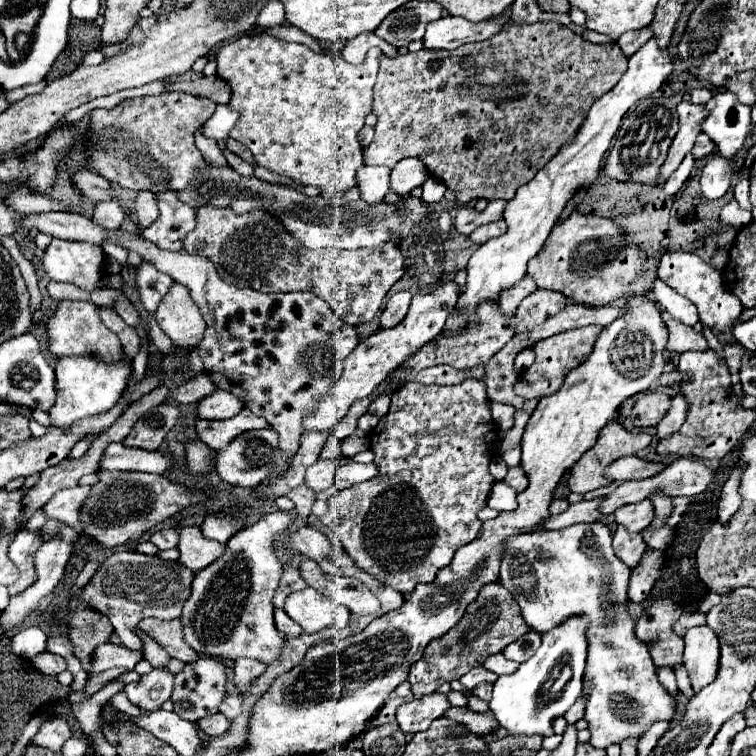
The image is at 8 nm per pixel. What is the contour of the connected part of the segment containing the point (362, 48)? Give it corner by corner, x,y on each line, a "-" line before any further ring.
361,33
359,37
353,37
351,41
345,43
345,47
341,49
341,57
347,63
361,63
371,47
379,47
389,57
395,57
397,55
397,47
389,45
387,41
383,41
375,33

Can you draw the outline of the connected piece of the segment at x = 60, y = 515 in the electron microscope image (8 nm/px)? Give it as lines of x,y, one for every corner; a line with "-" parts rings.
73,487
73,489
61,489
51,497
51,501
43,507
49,519
57,519
65,525
71,525
77,533
83,531
83,523
79,521
79,509
83,507
83,501
89,497
91,487

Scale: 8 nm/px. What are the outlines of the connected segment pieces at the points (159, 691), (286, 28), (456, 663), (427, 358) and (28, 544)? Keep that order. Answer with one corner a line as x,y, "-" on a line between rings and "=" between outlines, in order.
157,667
151,673
143,675
139,681
129,683
123,691
129,701
147,711
157,711
163,701
171,697
175,675
167,667
=
277,25
277,27
273,27
273,29
267,29
267,33
269,35
275,35
277,39
285,39
285,41
297,41
297,43
303,43
303,45
307,45
307,47
311,47
315,53
321,53
323,51
323,47
311,37
311,35
307,35
307,33
303,33
301,29
297,29
297,27
293,27
293,25
=
501,583
485,585
479,591
479,597
467,607
467,613
463,615
463,621
451,629
451,633
431,641
423,653
423,657
411,665
409,683
415,697
423,697
433,693
439,685
445,681
459,679
465,675
471,667
479,667
483,659
491,653
499,653
505,645
513,643
517,637
525,635
529,631
527,623
523,621
519,613
517,601
511,597
511,593
=
483,303
479,307
479,321
481,325
471,325
471,329
467,329
465,333
459,335
437,335
435,341
423,345
421,349
417,349
409,361
405,363
405,367
413,367
413,369
423,369
423,367
431,367
437,363
447,363
455,369
467,369
467,367
475,367
479,363
489,361
499,349
503,349
515,331
515,317
505,317
501,315
499,307
491,307
487,303
=
19,529
15,533
13,543
9,545
9,559
19,567
21,575
19,579
8,587
10,595
17,595
21,591
25,591
33,581
35,581
35,565
33,565
33,557
35,551
39,549
39,545
43,545
43,535
39,529
31,531
31,529

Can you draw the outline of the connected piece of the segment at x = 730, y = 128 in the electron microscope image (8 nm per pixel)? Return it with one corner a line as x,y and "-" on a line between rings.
715,91
711,101
707,101
705,109
707,117
701,121
701,131
715,143
719,155
723,155
725,159
735,157
751,133
751,107
741,105
729,91

